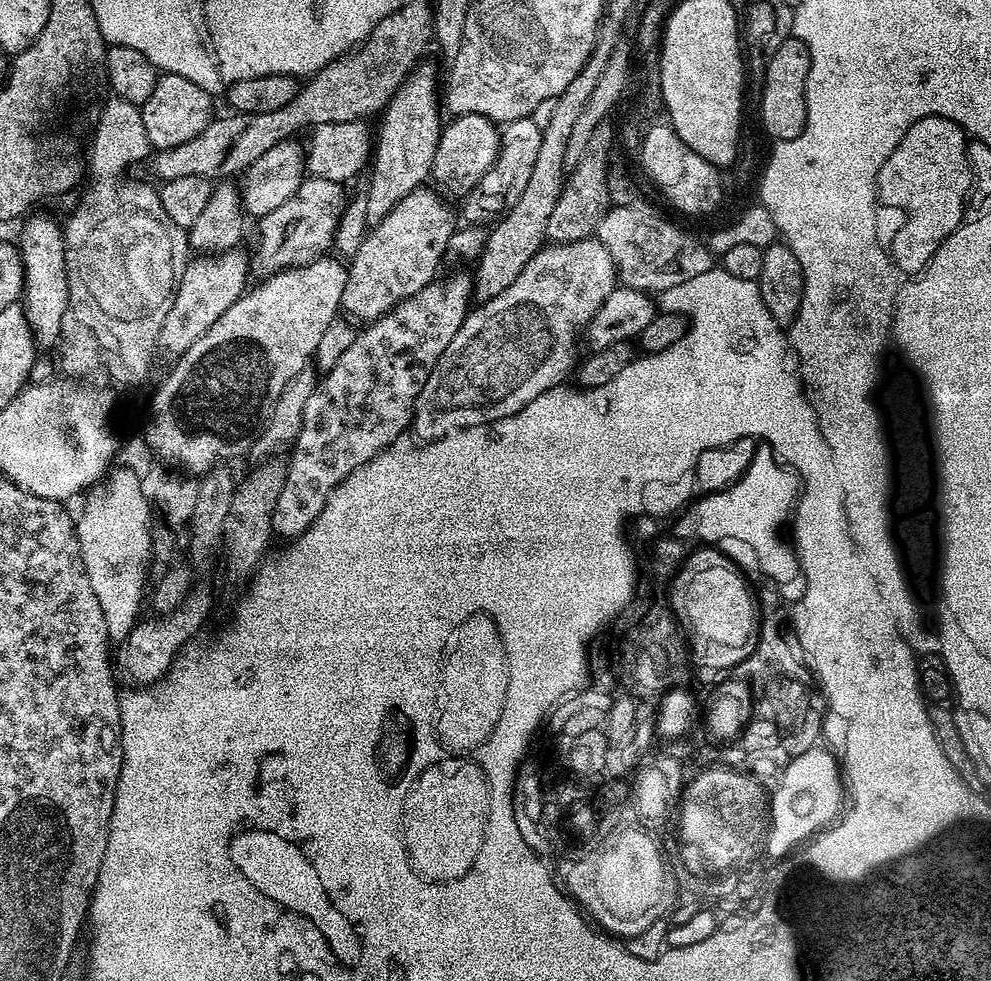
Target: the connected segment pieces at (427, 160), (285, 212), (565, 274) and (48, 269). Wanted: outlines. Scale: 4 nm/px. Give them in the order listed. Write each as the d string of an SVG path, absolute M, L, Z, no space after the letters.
M421 62L409 72L403 86L392 95L392 101L382 113L384 121L378 128L374 140L374 157L370 164L372 181L366 189L366 222L371 226L382 222L406 194L410 194L415 188L421 187L432 175L432 163L434 162L434 150L438 150L440 133L442 131L442 119L440 120L440 108L442 112L442 100L436 97L436 72L427 62Z
M317 176L301 179L298 190L278 210L259 217L260 233L256 236L256 253L253 251L250 256L251 271L255 275L257 272L257 277L267 278L285 268L309 264L325 253L333 243L340 215L344 213L344 188L343 183Z
M589 238L569 244L549 243L541 248L530 262L526 262L526 270L522 270L502 294L469 311L458 334L450 338L450 346L446 346L442 358L438 358L434 370L424 379L412 414L411 431L416 431L420 442L441 440L459 428L489 424L510 414L518 414L518 410L534 402L538 394L563 385L567 381L564 379L578 364L576 343L582 340L582 333L594 314L598 314L598 306L610 298L617 286L616 263L600 245L599 239Z
M31 216L23 221L24 229L20 232L20 240L18 239L20 257L24 263L22 307L26 314L28 329L36 339L37 349L55 349L62 330L62 318L68 305L64 230L48 216Z

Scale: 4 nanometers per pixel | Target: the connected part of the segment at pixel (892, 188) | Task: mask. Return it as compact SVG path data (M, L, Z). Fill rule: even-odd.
M922 118L906 130L880 174L880 192L888 204L910 207L912 220L896 241L896 257L904 268L920 268L928 255L936 256L938 246L966 216L966 205L974 187L968 161L970 140L963 128L950 118Z

